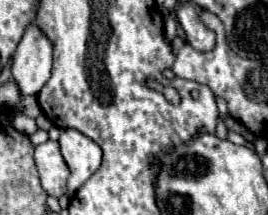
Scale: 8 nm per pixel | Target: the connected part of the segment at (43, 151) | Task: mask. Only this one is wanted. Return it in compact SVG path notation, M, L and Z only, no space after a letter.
M49 139L43 145L35 147L35 165L37 165L39 177L41 177L43 189L53 197L65 195L69 167L61 157L57 141Z

